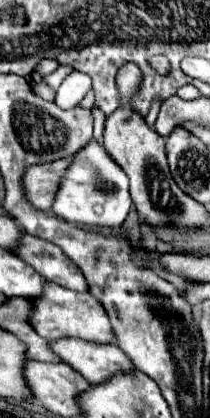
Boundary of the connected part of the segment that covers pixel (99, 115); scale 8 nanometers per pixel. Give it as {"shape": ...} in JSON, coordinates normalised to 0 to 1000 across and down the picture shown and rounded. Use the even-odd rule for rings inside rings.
{"shape":[[[448,251],[438,275],[448,275],[448,328],[476,337],[476,333],[486,333],[486,309],[495,309],[495,285],[505,285],[505,275],[495,275],[495,266],[476,266],[476,256],[457,256],[457,251]]]}

